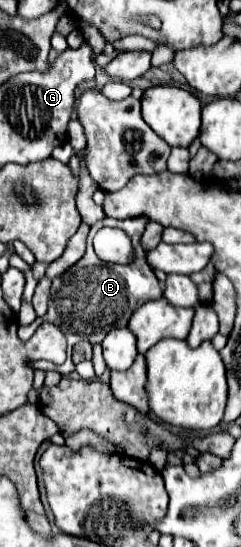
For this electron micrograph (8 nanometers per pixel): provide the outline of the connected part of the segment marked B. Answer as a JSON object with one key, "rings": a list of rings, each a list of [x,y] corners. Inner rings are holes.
{"rings":[[[140,216],[138,220],[104,218],[96,224],[92,224],[90,236],[88,236],[88,250],[86,250],[84,258],[80,258],[74,266],[70,266],[62,276],[56,276],[52,280],[46,316],[36,318],[30,326],[18,328],[18,338],[22,342],[26,342],[42,322],[52,322],[58,328],[66,328],[66,340],[68,340],[70,350],[80,340],[88,340],[90,344],[100,344],[104,340],[106,332],[110,332],[112,328],[126,328],[134,310],[138,310],[144,302],[162,298],[162,288],[158,284],[158,278],[154,276],[152,268],[148,266],[148,262],[144,258],[144,250],[140,246],[140,236],[148,222],[150,220],[146,220],[146,216]],[[102,226],[122,228],[130,236],[132,248],[134,248],[134,260],[130,264],[104,264],[94,254],[92,238]]]}

